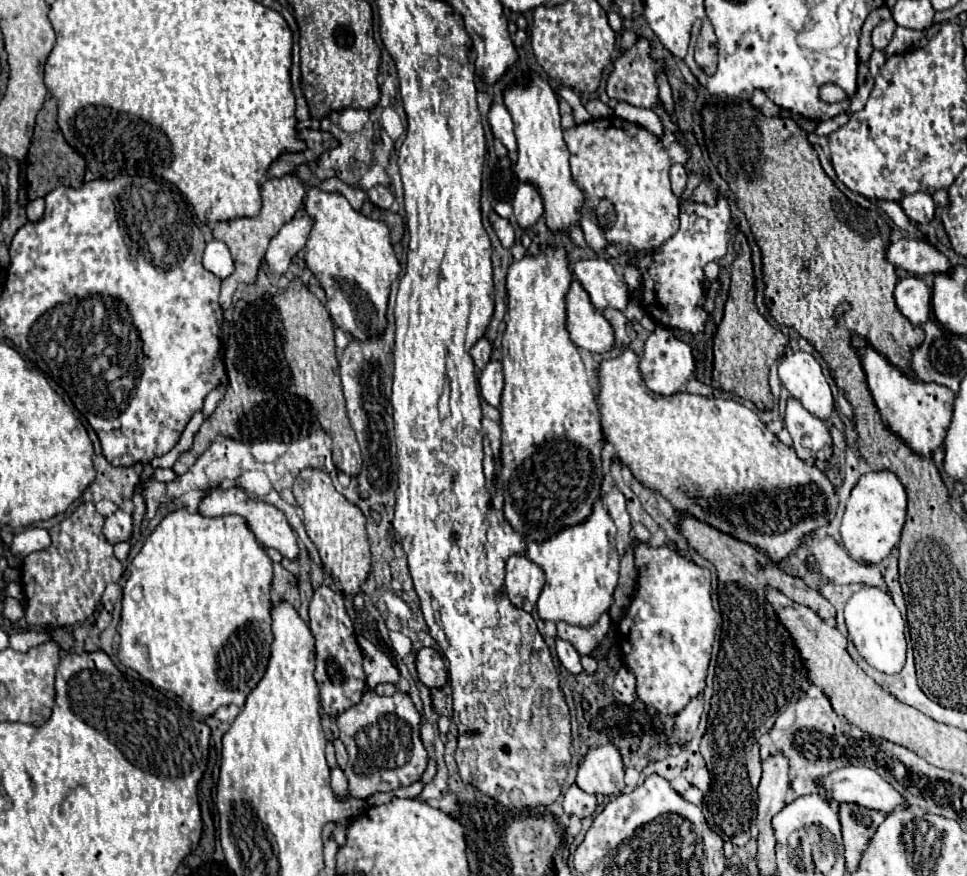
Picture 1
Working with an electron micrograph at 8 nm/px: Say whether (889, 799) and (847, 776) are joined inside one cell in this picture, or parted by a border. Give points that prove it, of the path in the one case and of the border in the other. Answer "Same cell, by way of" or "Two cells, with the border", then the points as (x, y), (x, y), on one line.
Same cell, by way of (864, 782)

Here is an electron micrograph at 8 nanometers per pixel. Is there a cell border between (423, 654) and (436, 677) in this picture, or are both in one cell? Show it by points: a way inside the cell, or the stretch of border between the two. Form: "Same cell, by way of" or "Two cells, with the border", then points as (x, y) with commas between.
Same cell, by way of (427, 672)

